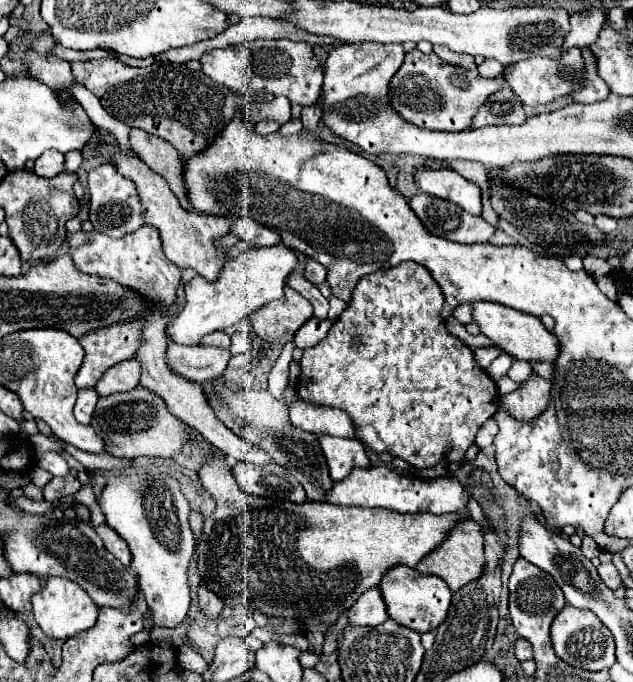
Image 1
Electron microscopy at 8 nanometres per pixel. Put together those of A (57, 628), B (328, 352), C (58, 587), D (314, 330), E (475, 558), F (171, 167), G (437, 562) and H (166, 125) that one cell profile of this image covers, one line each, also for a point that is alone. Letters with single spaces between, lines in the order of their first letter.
A C
B
D
E G
F
H

